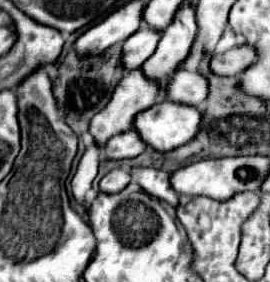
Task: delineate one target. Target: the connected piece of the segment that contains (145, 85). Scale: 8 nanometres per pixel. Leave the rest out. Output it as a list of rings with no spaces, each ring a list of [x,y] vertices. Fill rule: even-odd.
[[[142,68],[132,70],[114,88],[110,102],[92,118],[92,136],[104,146],[104,142],[120,132],[132,130],[132,120],[138,112],[158,102],[158,82],[150,82]]]

